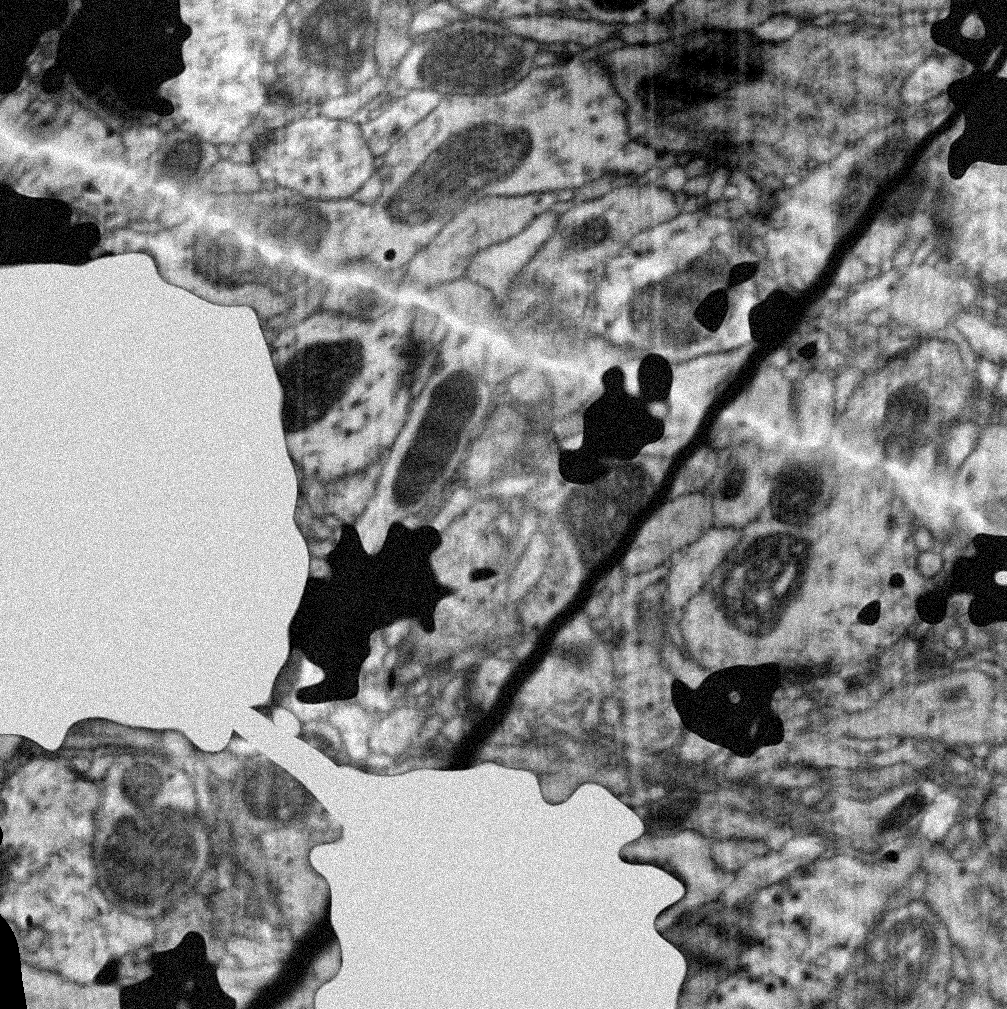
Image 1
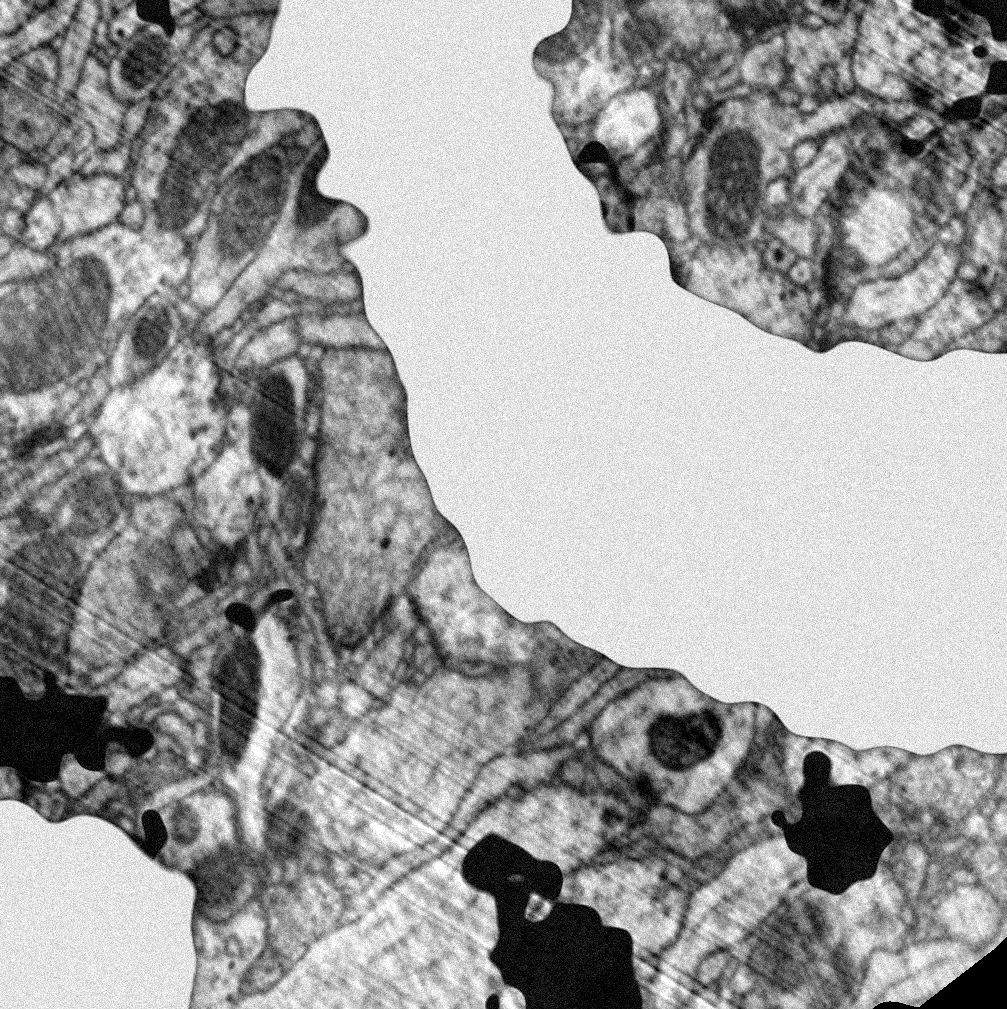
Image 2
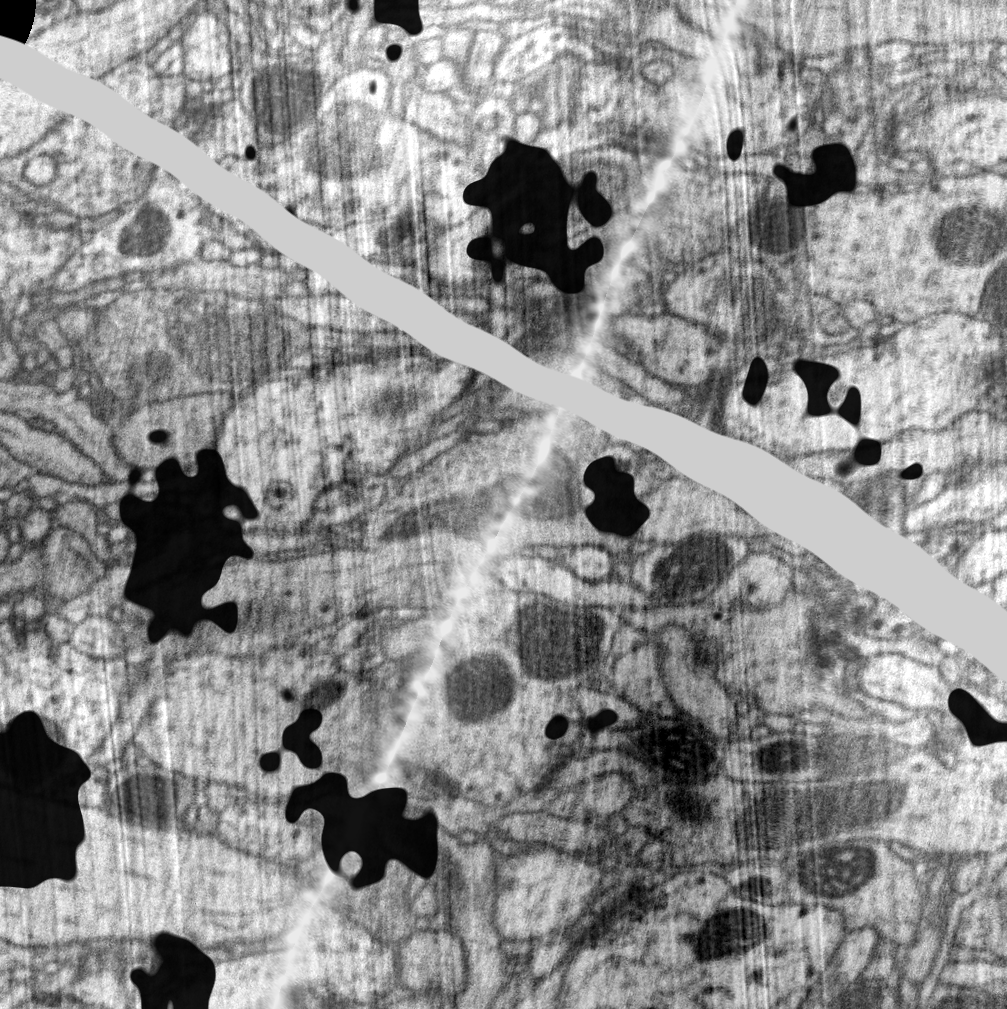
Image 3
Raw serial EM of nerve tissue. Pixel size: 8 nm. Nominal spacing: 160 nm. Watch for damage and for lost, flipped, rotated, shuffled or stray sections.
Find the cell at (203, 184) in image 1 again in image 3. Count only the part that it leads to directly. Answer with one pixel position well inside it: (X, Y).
(436, 114)

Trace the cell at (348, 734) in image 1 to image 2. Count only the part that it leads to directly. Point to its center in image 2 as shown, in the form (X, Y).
(355, 701)

